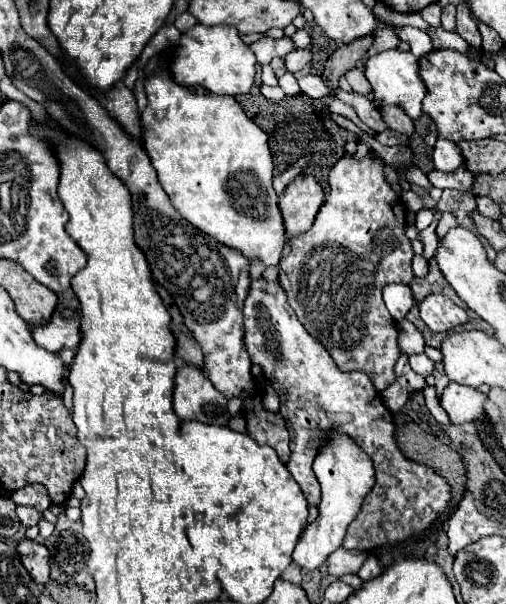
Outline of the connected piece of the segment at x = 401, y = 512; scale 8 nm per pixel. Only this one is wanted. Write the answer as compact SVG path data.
M265 278L253 280L249 294L245 298L243 314L245 314L245 344L247 344L247 350L249 350L253 364L259 364L263 368L263 374L269 380L277 382L281 390L289 392L287 400L289 400L289 406L293 408L293 416L291 416L293 426L289 426L289 428L297 436L293 436L293 442L291 442L291 460L287 462L287 470L301 486L307 502L317 506L319 496L321 496L319 482L315 480L315 474L311 468L311 464L317 456L317 450L325 440L323 430L319 428L319 420L317 420L319 408L333 414L333 424L331 424L333 430L339 430L339 432L345 432L347 436L351 436L365 450L365 454L373 460L375 486L371 488L371 508L365 510L367 514L365 512L361 514L361 544L343 544L343 548L347 548L347 550L371 550L371 548L377 548L381 544L401 542L401 540L421 532L421 528L427 528L437 518L441 518L443 514L449 512L449 498L451 498L449 484L437 472L433 472L431 468L427 468L423 464L415 464L415 462L407 460L399 452L399 448L395 448L393 416L385 408L385 404L383 404L379 392L375 390L375 386L371 384L371 380L363 372L341 372L335 366L335 362L331 360L331 356L323 348L323 344L319 344L311 334L307 334L303 324L297 320L293 308L287 304L287 296L285 296L285 290L279 284L279 280L273 280L273 282L267 282Z

